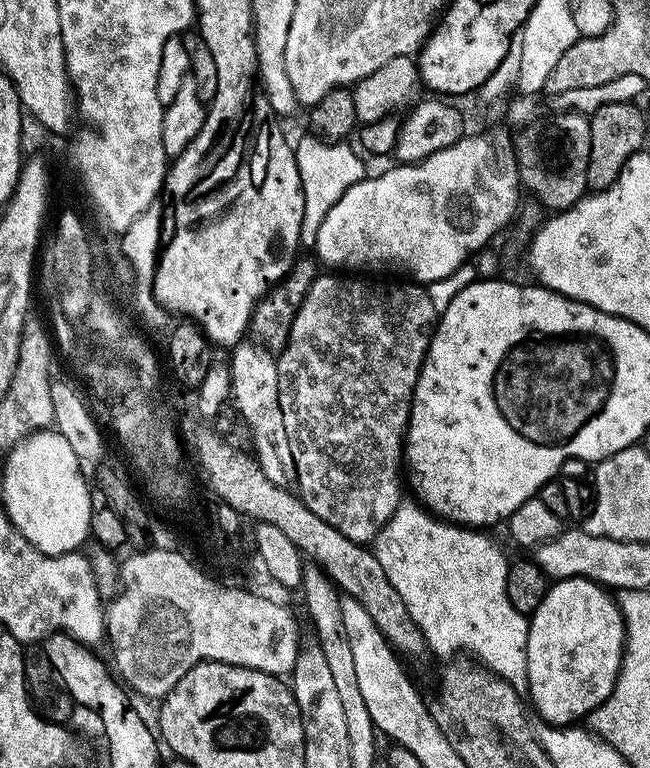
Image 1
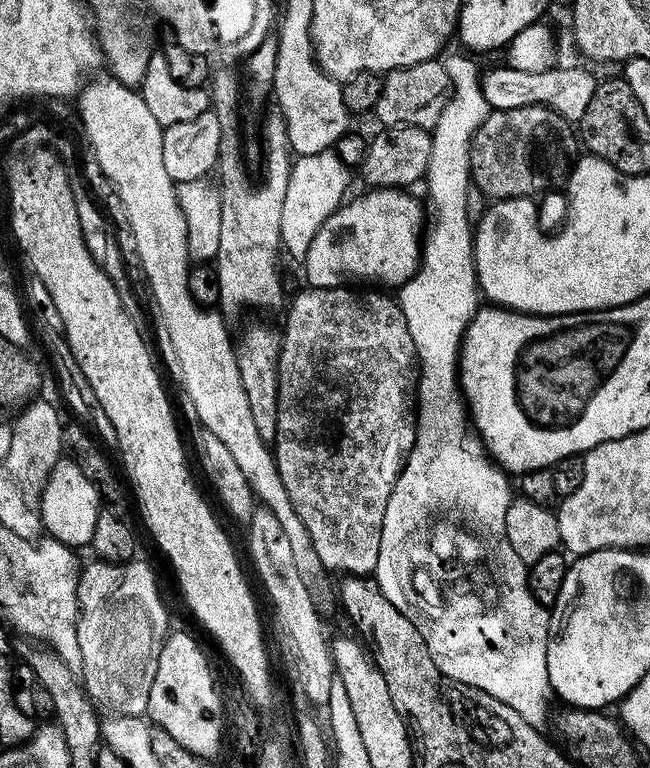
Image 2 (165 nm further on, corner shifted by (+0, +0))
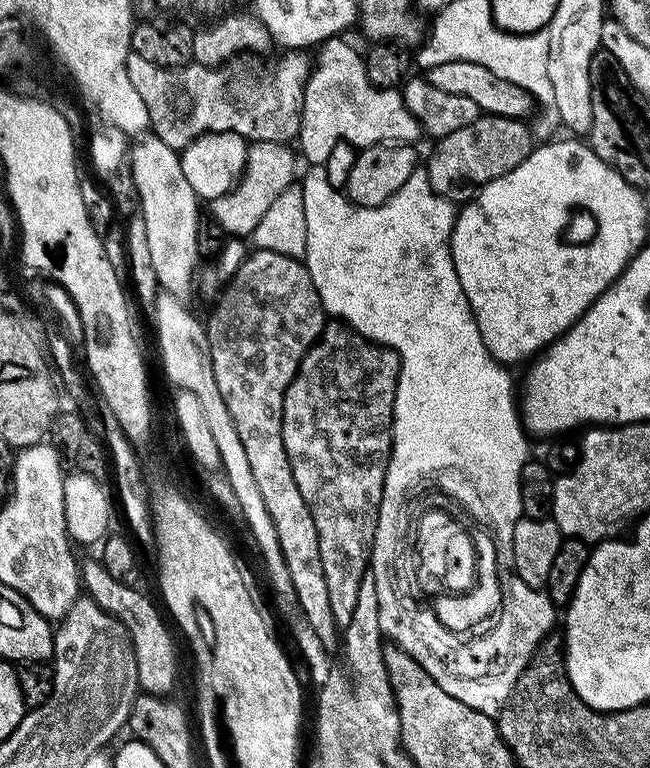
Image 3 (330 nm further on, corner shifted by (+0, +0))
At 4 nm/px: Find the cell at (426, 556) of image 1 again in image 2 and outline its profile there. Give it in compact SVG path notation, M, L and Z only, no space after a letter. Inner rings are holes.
M456 60L450 64L452 73L452 90L450 99L442 110L442 118L430 129L432 145L430 146L430 158L426 183L428 182L428 200L426 199L426 208L430 213L430 227L422 240L422 255L420 266L416 273L399 285L398 303L402 314L406 314L406 326L410 326L410 338L414 338L416 347L416 358L418 361L418 427L416 430L416 441L412 451L408 454L408 459L404 461L404 468L400 472L398 482L390 494L390 502L386 502L386 518L382 522L382 546L378 550L378 566L374 573L376 585L386 594L386 598L392 597L392 588L394 588L394 598L400 600L402 606L406 606L406 615L416 614L414 626L418 626L418 634L426 638L427 650L434 658L438 670L446 674L450 679L460 684L470 685L472 688L478 688L491 697L498 698L498 702L506 702L510 710L518 710L526 722L537 726L544 726L548 720L548 696L553 695L552 683L548 677L548 667L546 666L546 650L548 649L548 618L549 609L542 607L530 594L528 585L528 565L514 554L510 547L510 538L506 538L506 510L510 502L514 499L514 488L508 485L509 477L503 468L495 463L488 455L479 435L470 427L470 416L466 411L465 401L462 399L460 391L460 381L458 379L458 365L460 363L460 342L464 339L464 332L468 329L468 323L472 321L472 315L478 310L476 296L478 300L478 285L476 282L476 259L472 256L472 242L474 239L473 221L468 221L468 188L470 192L470 173L468 163L470 162L470 150L472 149L472 136L482 126L484 119L488 117L489 107L484 97L481 77L476 76L476 68L468 60ZM428 594L436 594L436 600L432 606L428 604Z

